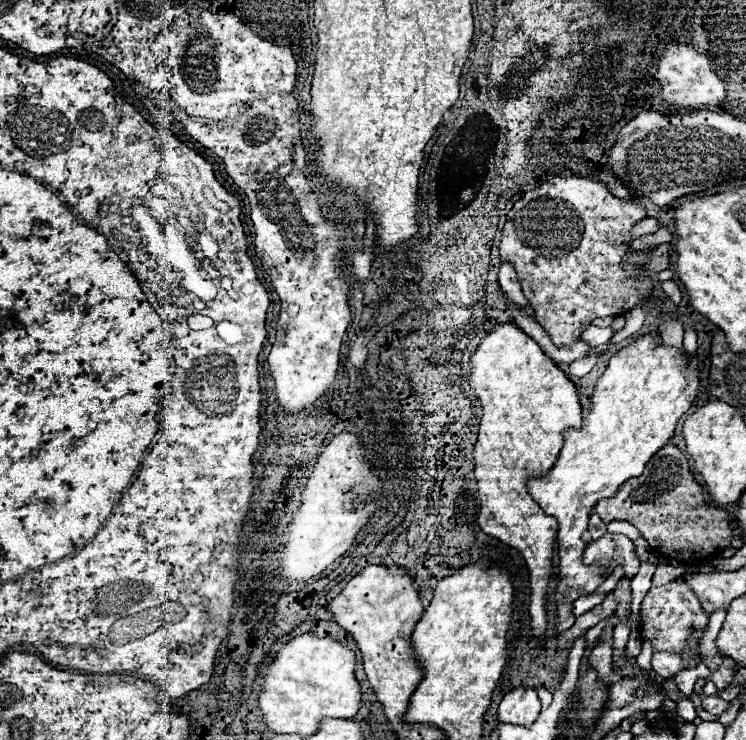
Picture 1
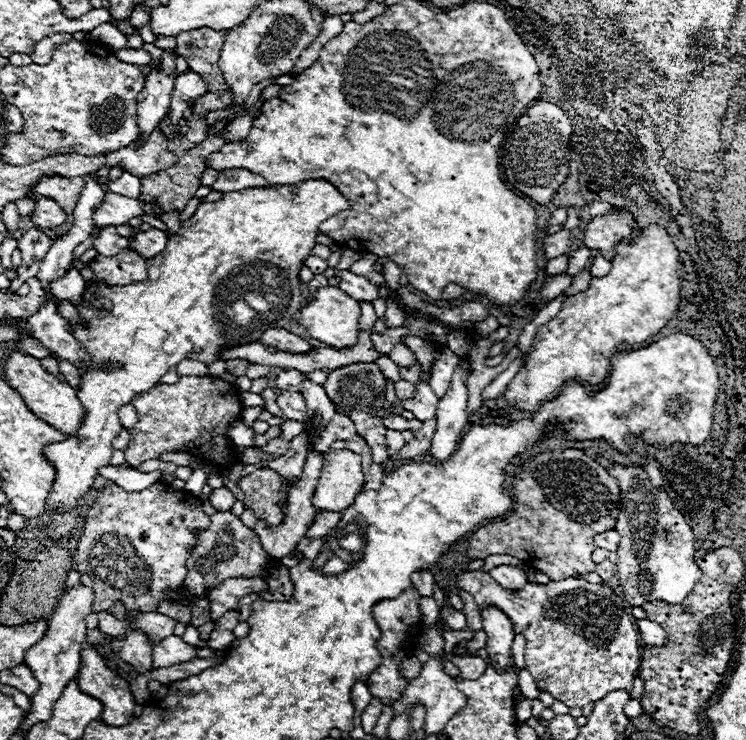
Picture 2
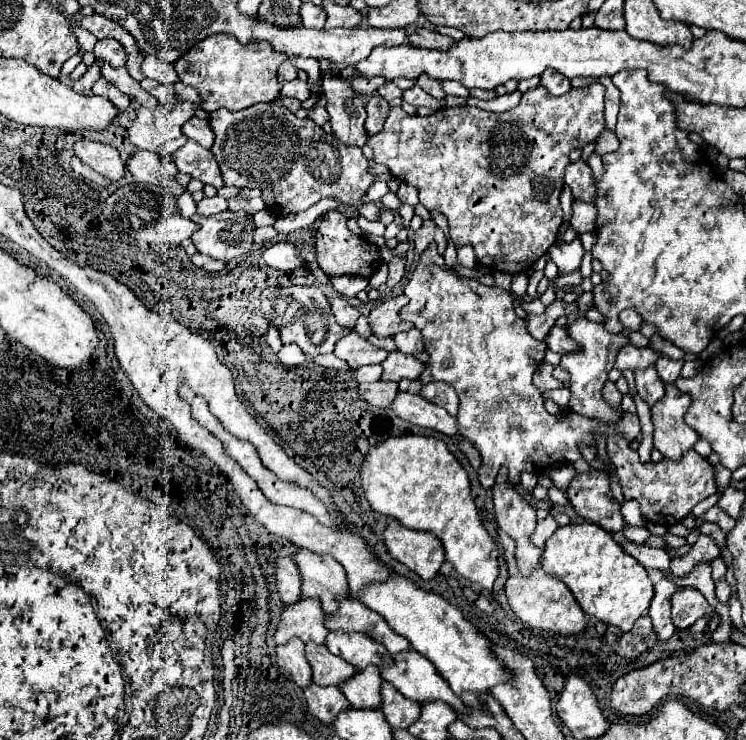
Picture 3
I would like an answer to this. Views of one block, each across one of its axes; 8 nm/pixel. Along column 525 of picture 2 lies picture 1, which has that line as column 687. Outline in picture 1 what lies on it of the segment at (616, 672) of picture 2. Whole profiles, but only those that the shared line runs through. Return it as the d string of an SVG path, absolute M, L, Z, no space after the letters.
M674 580L662 586L652 586L642 602L642 636L648 638L656 652L678 652L684 648L684 640L692 634L692 630L704 630L708 624L708 616L704 616L704 610L692 592L692 588L686 588L682 580Z

